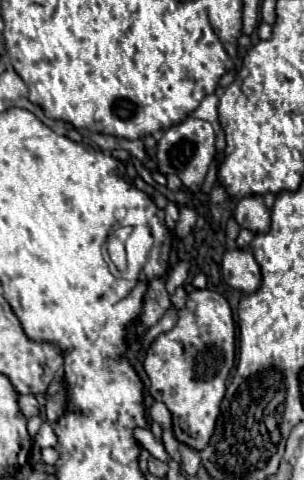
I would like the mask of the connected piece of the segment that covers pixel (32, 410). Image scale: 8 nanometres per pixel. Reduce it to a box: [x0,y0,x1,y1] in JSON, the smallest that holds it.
[19,395,37,419]

